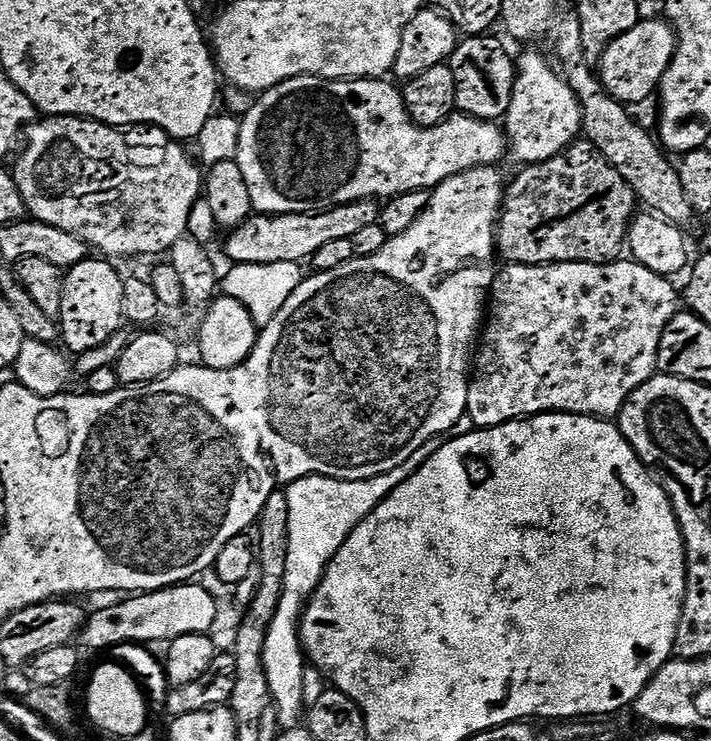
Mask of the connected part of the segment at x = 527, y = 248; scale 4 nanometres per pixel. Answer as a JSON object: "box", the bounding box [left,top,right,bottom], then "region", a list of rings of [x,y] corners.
{"box":[496,142,638,264],"region":[[[573,142],[567,149],[558,153],[554,158],[542,161],[541,164],[530,164],[519,169],[516,177],[511,177],[510,183],[504,189],[504,203],[500,205],[500,214],[496,226],[496,247],[501,261],[508,264],[610,264],[621,259],[626,248],[626,237],[633,219],[632,207],[637,207],[638,201],[632,188],[604,161],[604,156],[593,144],[587,142]]]}

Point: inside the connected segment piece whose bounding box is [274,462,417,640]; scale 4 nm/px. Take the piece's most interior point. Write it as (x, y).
(323, 511)

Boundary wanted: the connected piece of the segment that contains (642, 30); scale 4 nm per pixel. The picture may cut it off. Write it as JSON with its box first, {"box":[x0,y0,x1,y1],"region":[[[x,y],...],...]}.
{"box":[596,19,676,106],"region":[[[641,19],[626,34],[603,47],[605,50],[600,56],[600,64],[596,66],[598,79],[609,96],[625,106],[638,104],[659,89],[660,80],[676,53],[675,31],[665,19],[659,19]]]}

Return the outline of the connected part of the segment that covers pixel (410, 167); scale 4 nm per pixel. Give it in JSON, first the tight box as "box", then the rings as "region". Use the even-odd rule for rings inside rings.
{"box":[236,76,506,216],"region":[[[300,76],[292,77],[288,81],[282,82],[280,85],[274,86],[272,89],[259,93],[255,97],[256,105],[249,107],[243,113],[240,120],[240,137],[238,138],[238,154],[236,155],[236,165],[242,170],[242,178],[246,182],[246,190],[250,192],[252,199],[252,207],[257,213],[267,214],[269,216],[285,216],[291,212],[312,212],[312,204],[308,204],[308,200],[296,200],[296,176],[292,176],[292,172],[296,172],[296,164],[292,164],[292,160],[296,160],[296,148],[280,148],[280,132],[284,132],[284,128],[288,128],[288,124],[280,124],[280,116],[288,116],[288,104],[292,104],[292,132],[308,132],[308,92],[332,92],[332,96],[340,96],[340,100],[344,100],[344,104],[348,104],[348,112],[352,112],[352,120],[356,120],[356,128],[360,128],[360,148],[364,148],[364,164],[360,164],[360,176],[356,176],[356,180],[352,180],[352,184],[348,184],[348,188],[340,188],[340,192],[336,192],[337,204],[353,204],[356,200],[376,200],[383,198],[391,198],[393,196],[401,196],[407,192],[423,192],[436,188],[443,182],[449,180],[454,174],[465,172],[471,168],[479,168],[481,166],[492,166],[497,163],[496,159],[506,152],[506,136],[503,131],[495,123],[475,120],[472,116],[463,114],[453,114],[447,120],[443,120],[440,124],[435,124],[432,128],[419,128],[418,125],[410,121],[407,112],[404,111],[404,100],[401,91],[395,83],[387,84],[388,80],[381,79],[355,79],[355,80],[322,80],[318,77]]]}

